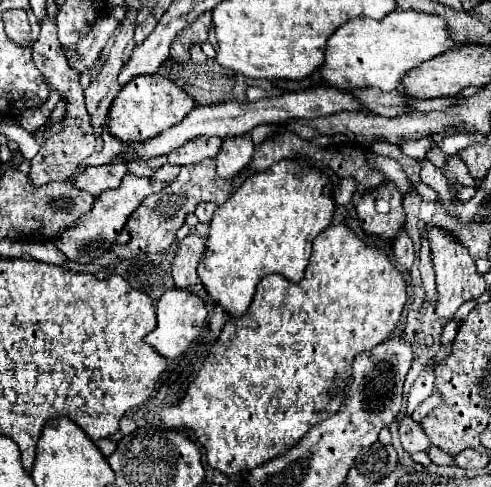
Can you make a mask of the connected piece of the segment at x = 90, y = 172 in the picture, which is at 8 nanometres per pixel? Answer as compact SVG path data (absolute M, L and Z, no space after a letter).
M102 164L102 166L86 166L76 178L74 184L80 190L90 192L92 196L98 196L104 190L112 190L120 186L122 176L126 174L124 164Z

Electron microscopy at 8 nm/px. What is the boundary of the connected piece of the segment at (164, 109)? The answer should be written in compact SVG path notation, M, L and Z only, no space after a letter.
M154 74L154 76L140 76L132 78L120 94L114 98L110 106L110 132L124 140L124 142L146 142L148 138L156 138L160 132L180 124L188 112L196 108L196 102L190 94L178 88L172 80Z

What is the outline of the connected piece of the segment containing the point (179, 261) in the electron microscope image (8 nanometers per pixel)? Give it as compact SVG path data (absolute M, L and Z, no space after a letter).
M188 234L184 240L178 242L178 252L172 262L172 276L174 276L176 288L188 288L200 282L196 268L204 250L206 250L204 238L196 234Z

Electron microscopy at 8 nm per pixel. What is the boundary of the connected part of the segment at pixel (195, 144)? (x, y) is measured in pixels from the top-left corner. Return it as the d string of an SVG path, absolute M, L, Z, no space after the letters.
M198 136L198 138L188 140L180 148L172 150L168 154L168 162L170 164L178 164L178 166L198 164L200 160L216 158L218 152L220 152L220 146L222 146L222 142L216 136Z

